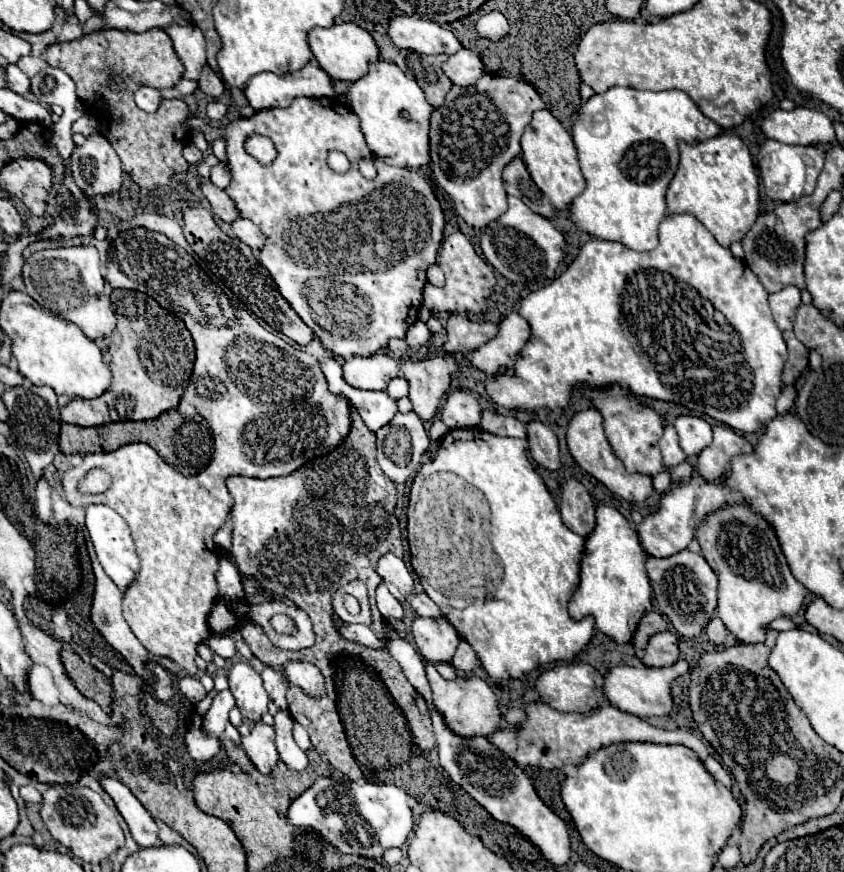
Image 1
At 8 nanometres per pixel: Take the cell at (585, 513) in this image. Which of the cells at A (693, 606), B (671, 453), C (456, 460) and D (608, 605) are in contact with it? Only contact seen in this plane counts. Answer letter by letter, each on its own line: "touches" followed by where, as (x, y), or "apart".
A: apart
B: apart
C: touches (565, 524)
D: touches (595, 522)

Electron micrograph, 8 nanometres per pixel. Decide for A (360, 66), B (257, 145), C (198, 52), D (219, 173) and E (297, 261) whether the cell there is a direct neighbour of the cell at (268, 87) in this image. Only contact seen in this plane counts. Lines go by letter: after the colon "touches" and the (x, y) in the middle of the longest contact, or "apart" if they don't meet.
A: touches (322, 69)
B: apart
C: apart
D: apart
E: touches (291, 102)

